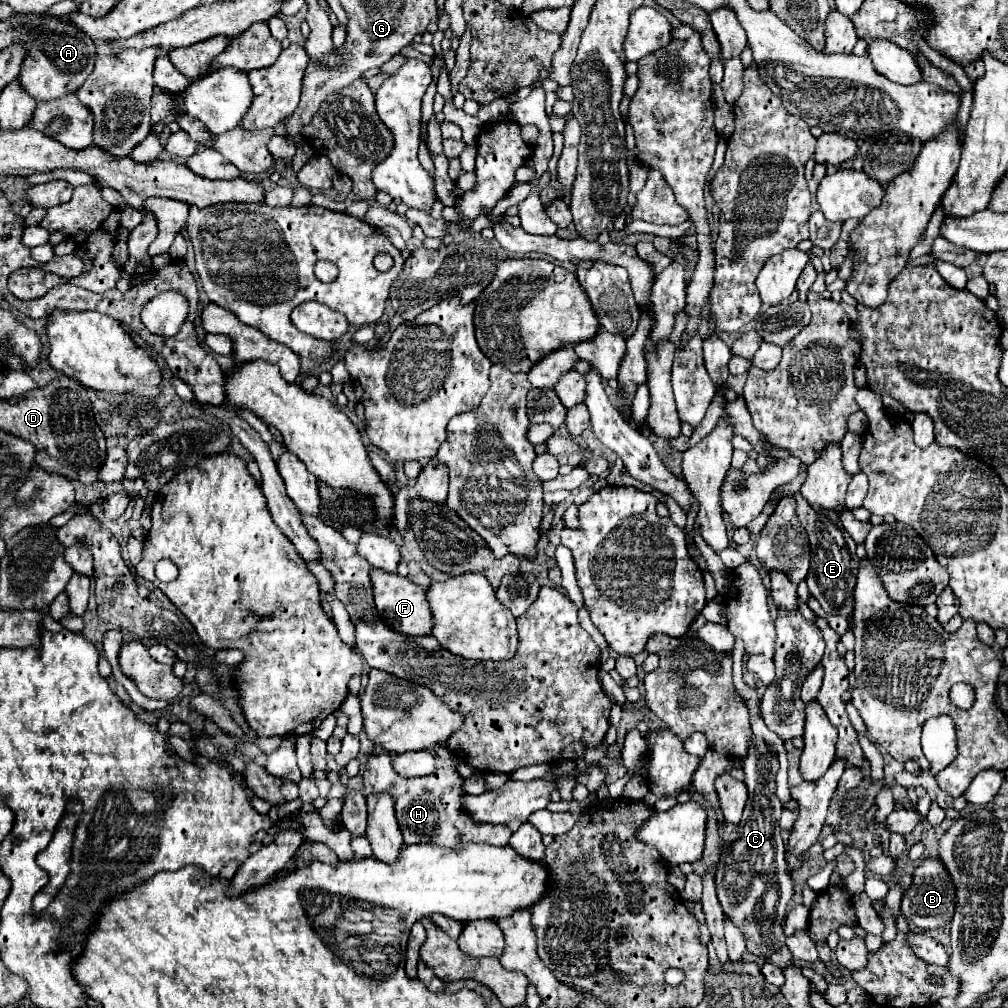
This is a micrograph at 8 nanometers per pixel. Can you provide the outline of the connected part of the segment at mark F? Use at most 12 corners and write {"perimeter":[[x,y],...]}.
{"perimeter":[[372,570],[374,600],[392,630],[426,636],[426,592],[408,578]]}

